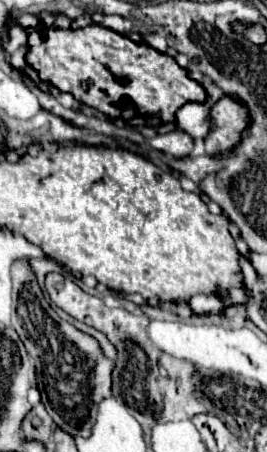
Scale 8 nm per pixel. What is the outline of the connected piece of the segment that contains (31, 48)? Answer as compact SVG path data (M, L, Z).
M44 23L26 29L26 63L38 71L40 79L60 91L74 95L82 105L94 107L108 117L122 117L130 125L166 125L174 123L174 113L188 101L204 101L206 91L192 81L186 71L168 55L158 53L150 45L136 45L128 37L102 25L86 25L80 29L46 27Z

